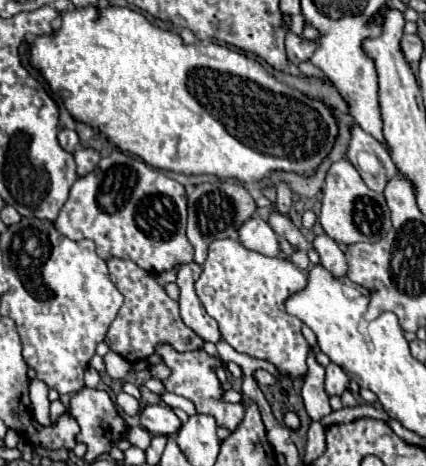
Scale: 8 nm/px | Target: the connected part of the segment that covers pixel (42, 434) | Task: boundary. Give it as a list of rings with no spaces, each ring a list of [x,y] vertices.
[[[68,410],[48,426],[38,424],[38,446],[42,448],[68,448],[72,450],[76,446],[76,434],[80,432],[80,426],[68,418]]]

